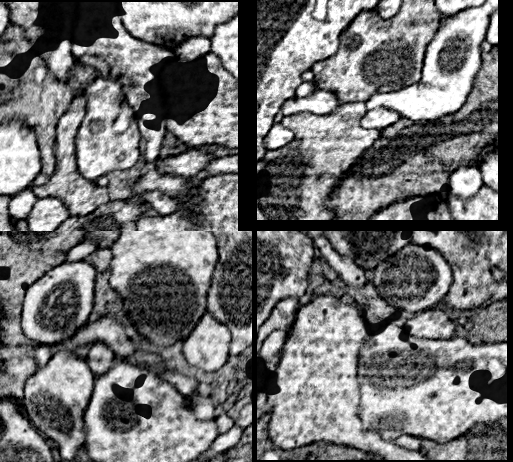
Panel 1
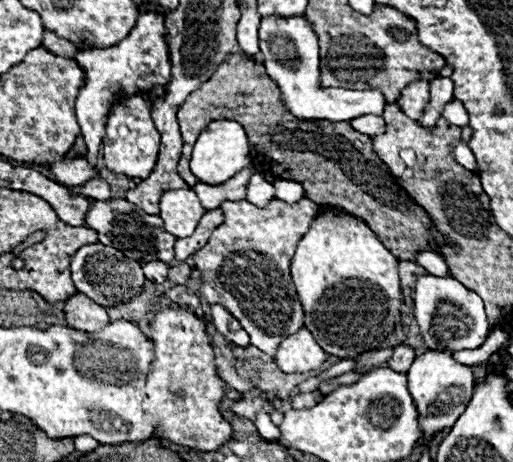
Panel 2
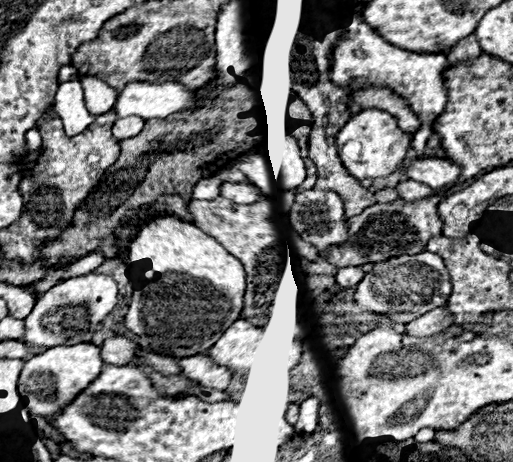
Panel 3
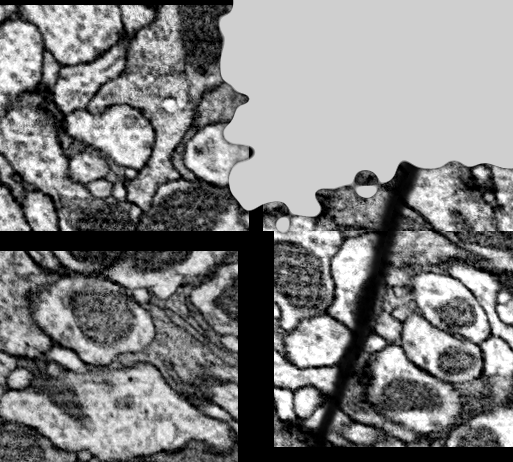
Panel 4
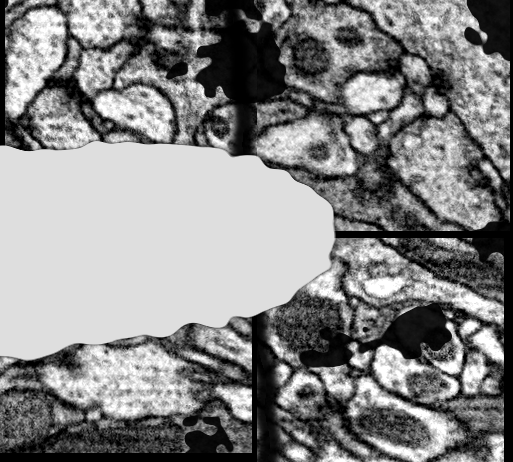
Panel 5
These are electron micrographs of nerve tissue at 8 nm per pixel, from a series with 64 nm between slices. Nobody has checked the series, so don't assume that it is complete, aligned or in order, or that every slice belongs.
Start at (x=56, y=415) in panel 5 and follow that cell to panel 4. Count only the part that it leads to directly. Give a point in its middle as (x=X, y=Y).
(x=1, y=456)

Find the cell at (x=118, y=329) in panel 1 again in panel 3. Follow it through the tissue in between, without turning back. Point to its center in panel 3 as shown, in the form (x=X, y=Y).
(x=159, y=362)

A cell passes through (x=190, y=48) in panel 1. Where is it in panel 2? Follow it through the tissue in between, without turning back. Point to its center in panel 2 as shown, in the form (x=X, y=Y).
(x=52, y=43)

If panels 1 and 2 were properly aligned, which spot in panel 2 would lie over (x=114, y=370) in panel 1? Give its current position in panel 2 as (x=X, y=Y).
(x=389, y=371)

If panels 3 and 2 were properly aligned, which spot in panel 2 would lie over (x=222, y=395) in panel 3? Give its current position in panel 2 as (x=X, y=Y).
(x=302, y=397)

